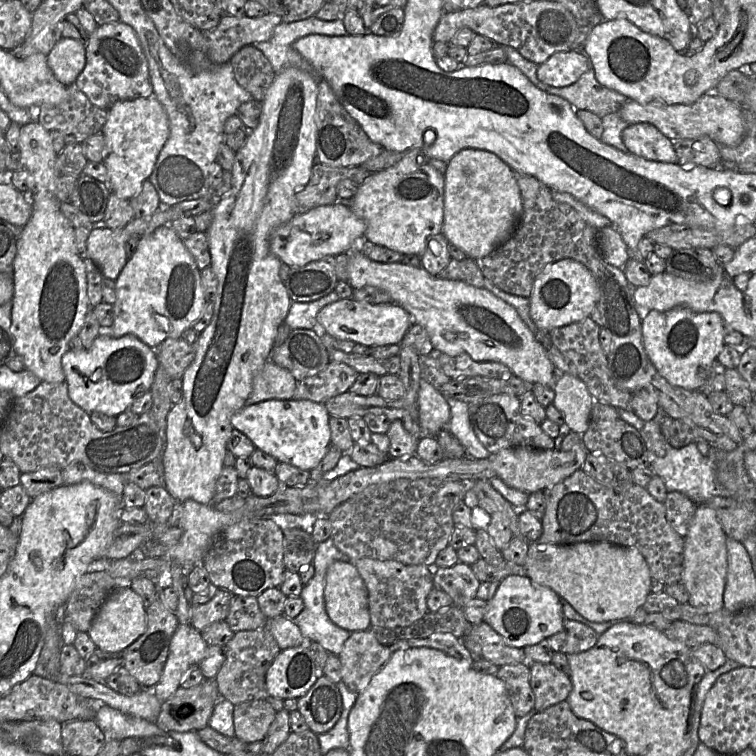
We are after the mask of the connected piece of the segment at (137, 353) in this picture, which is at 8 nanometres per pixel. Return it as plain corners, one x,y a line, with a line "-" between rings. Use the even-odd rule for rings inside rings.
101,333
90,348
69,349
61,359
69,398
88,414
99,412
116,417
130,408
134,400
150,390
159,359
150,348
132,334
114,338

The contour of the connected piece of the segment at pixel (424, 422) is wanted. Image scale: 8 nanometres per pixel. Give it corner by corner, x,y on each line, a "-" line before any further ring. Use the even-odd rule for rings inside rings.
423,378
420,380
417,409
423,435
436,436
450,420
447,398

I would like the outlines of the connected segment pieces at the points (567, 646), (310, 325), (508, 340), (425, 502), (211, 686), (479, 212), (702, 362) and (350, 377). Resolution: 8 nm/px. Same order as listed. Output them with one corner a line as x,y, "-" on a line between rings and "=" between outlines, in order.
564,618
563,628
547,640
551,649
556,653
566,655
580,653
595,646
599,635
590,627
=
332,291
326,296
311,302
292,302
284,324
293,329
311,329
318,331
317,314
319,311
341,298
336,291
=
357,250
349,253
349,274
347,283
353,289
373,286
387,292
392,301
404,308
414,323
425,328
435,353
449,356
468,354
477,362
499,362
506,365
516,377
533,384
539,383
553,387
556,382
555,367
547,356
545,348
522,321
515,308
488,290
477,288
458,280
447,280
432,276
424,268
405,262
375,262
=
441,478
397,479
369,486
340,504
327,516
331,524
331,539
352,563
362,558
372,558
433,568
439,552
449,545
455,527
452,514
455,507
463,502
465,493
466,486
460,480
=
214,679
189,688
178,688
162,702
155,724
165,733
198,731
208,726
220,693
=
462,149
447,162
444,179
442,233
449,243
463,250
468,258
479,259
489,255
512,236
522,213
522,199
514,170
500,157
487,150
=
687,307
650,310
642,320
643,345
651,363
670,384
698,391
708,378
715,377
712,364
725,346
724,327
717,312
694,312
=
329,361
322,371
297,383
293,399
324,404
332,397
349,392
358,375
347,364

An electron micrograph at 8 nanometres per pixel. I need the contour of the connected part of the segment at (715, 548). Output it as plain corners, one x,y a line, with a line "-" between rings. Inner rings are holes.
705,503
698,504
684,537
683,571
680,583
688,594
688,603
712,614
723,608
723,593
727,573
726,538
715,511

